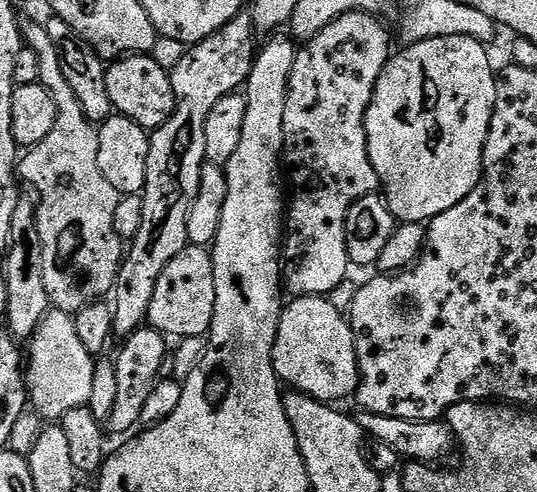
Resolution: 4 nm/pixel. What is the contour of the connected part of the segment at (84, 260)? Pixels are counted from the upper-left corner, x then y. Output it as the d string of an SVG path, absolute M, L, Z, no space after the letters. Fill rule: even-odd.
M31 22L23 25L23 43L26 45L27 51L32 51L36 55L36 64L34 60L34 72L38 75L38 82L50 94L50 98L54 98L54 106L56 107L56 117L54 118L54 127L51 128L50 134L46 134L46 138L42 138L42 142L38 142L32 148L27 149L21 155L18 165L18 175L25 185L31 186L36 192L36 197L40 199L38 202L38 210L36 217L38 218L38 238L42 238L42 270L46 274L46 294L48 295L51 307L53 309L77 313L82 311L86 306L103 301L116 287L116 275L120 269L122 259L122 241L120 235L114 230L114 210L118 210L118 202L121 193L114 190L114 186L110 186L110 182L106 182L106 178L102 174L102 169L98 166L98 128L90 122L90 118L86 118L86 113L82 110L78 97L74 94L74 89L66 82L66 77L62 74L62 62L58 62L58 50L54 46L54 38L50 38L47 27L42 24L34 24Z

